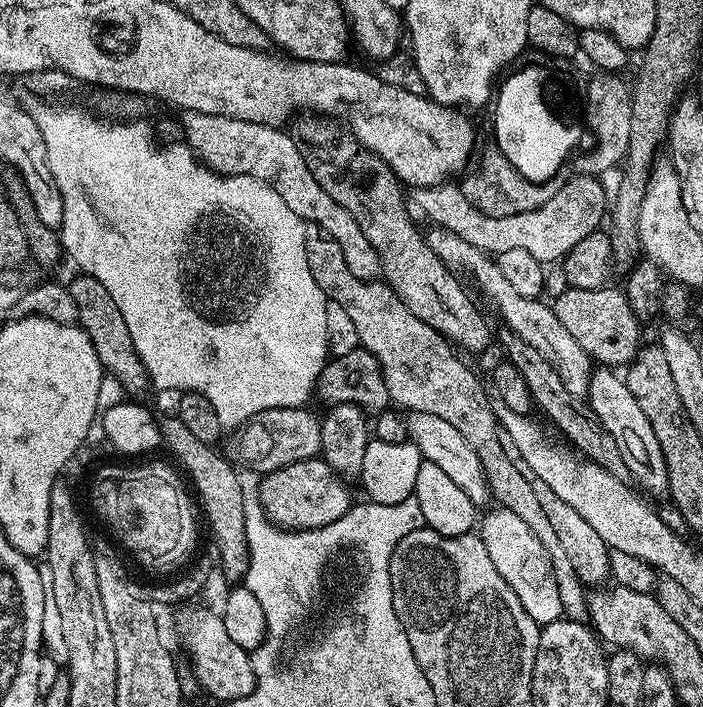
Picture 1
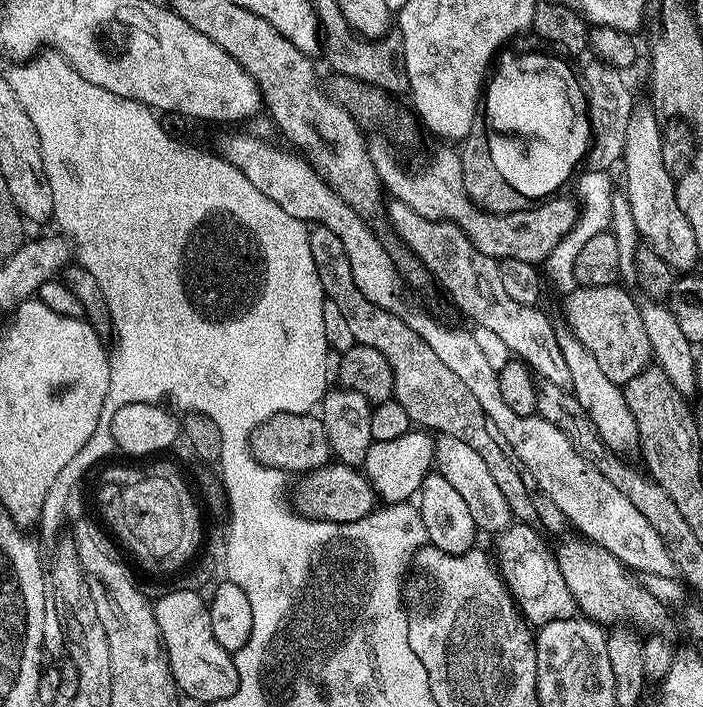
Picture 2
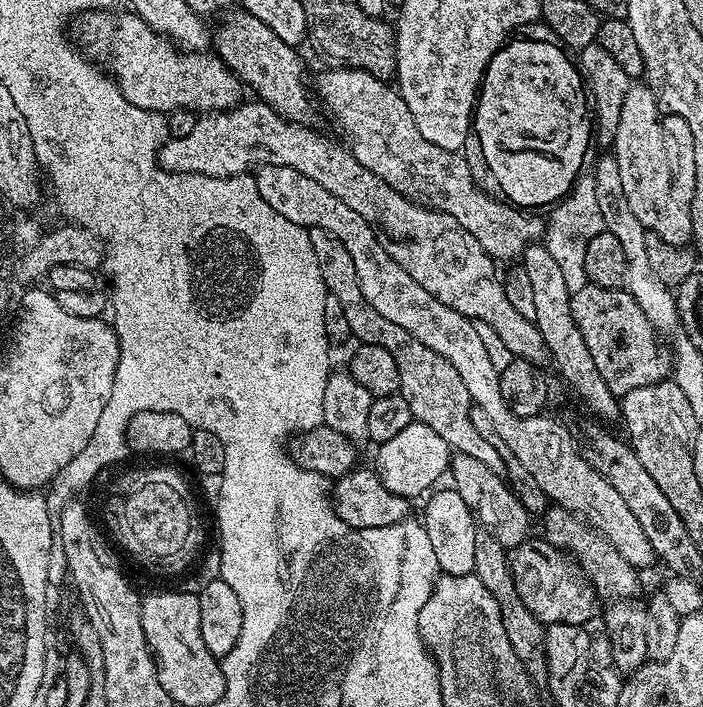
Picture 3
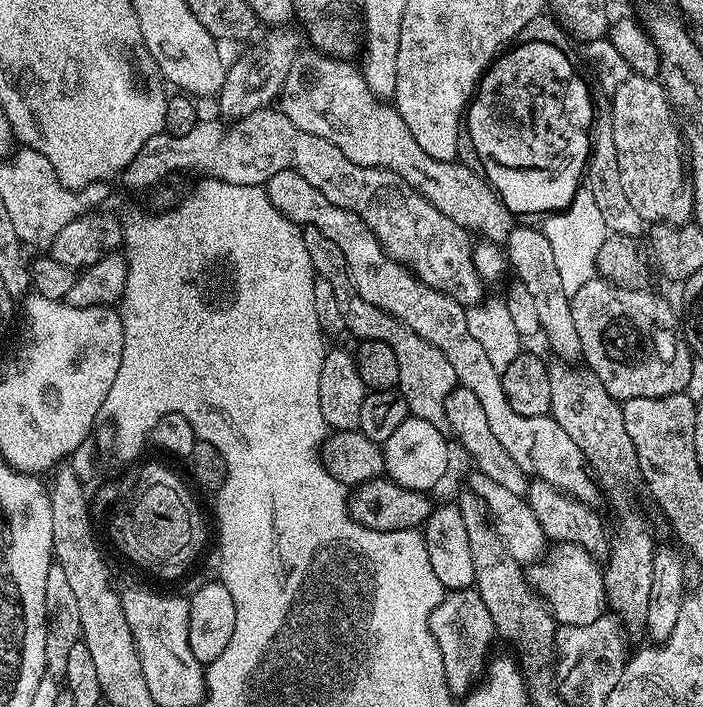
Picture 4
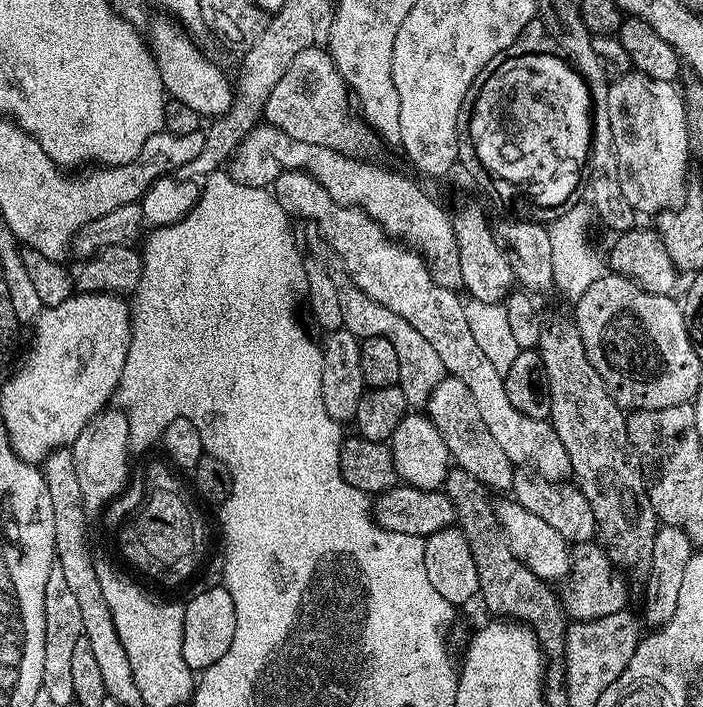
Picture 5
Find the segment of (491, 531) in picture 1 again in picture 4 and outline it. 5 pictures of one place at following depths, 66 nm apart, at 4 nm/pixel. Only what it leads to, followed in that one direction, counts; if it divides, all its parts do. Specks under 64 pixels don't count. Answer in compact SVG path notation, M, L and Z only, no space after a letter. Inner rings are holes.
M561 544L553 547L547 558L527 565L526 575L530 586L540 595L556 619L557 625L587 626L606 612L604 573L597 557L577 544Z

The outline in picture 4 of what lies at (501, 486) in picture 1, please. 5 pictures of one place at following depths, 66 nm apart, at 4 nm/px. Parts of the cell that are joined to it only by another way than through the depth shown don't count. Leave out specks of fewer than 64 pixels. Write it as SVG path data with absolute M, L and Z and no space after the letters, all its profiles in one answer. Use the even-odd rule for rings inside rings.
M318 226L305 227L303 234L306 250L310 254L310 262L314 266L317 277L330 282L330 287L334 290L334 298L338 298L342 318L346 318L347 331L353 332L357 341L386 342L386 346L390 346L390 350L394 350L398 358L398 378L400 379L398 391L406 398L409 413L431 424L443 425L446 420L448 395L458 386L454 366L450 366L446 354L442 354L442 350L430 346L430 342L414 334L414 330L410 330L410 326L406 326L398 318L366 302L366 298L358 294L351 278L348 277L348 267L342 250L338 250L338 246L330 242L330 238L322 234L322 230L318 230Z

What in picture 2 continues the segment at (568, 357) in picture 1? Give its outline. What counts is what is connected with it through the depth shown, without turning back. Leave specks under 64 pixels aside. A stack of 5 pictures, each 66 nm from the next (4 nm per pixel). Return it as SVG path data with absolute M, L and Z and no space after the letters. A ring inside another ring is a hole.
M392 200L387 208L388 220L400 239L397 241L428 269L475 327L485 327L498 334L513 357L525 362L536 360L535 367L540 367L545 377L560 378L565 375L564 359L556 345L553 323L539 307L518 303L507 293L502 285L499 263L492 256L482 254L456 223L422 218L420 214L414 214L410 206L397 200Z

